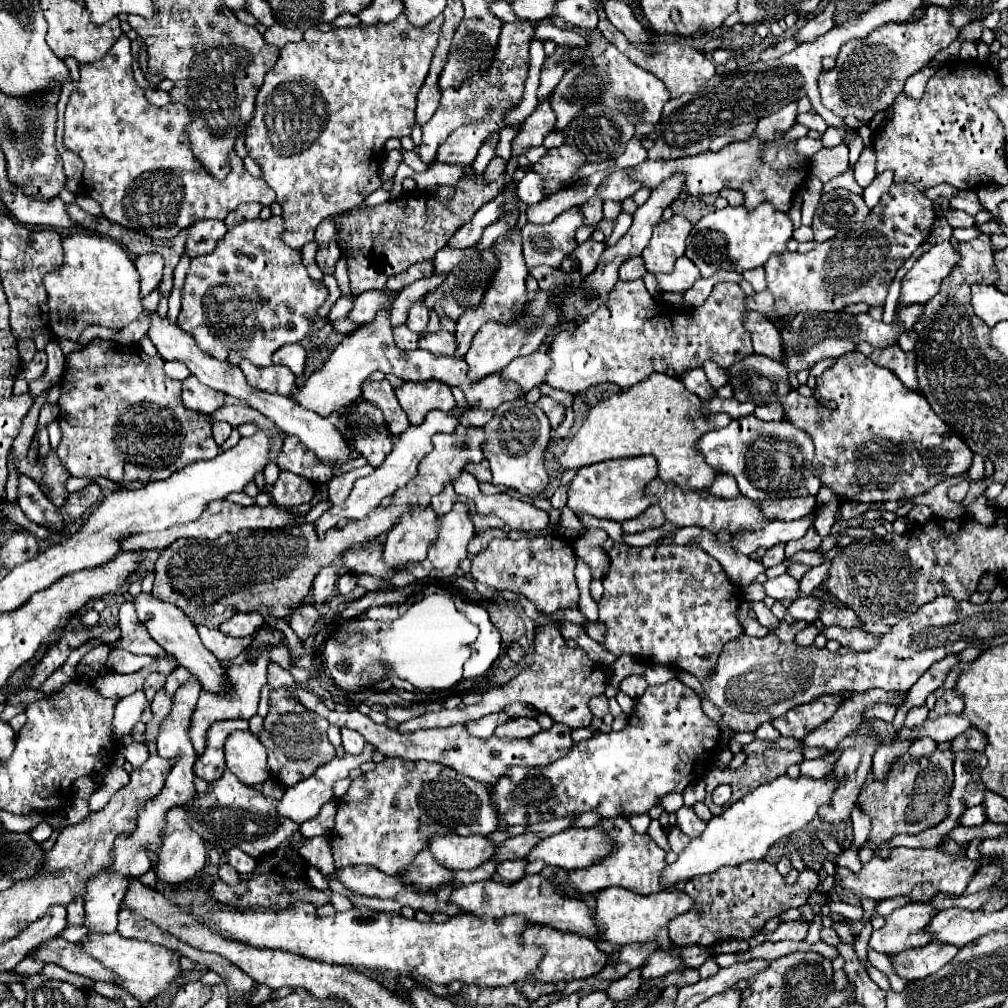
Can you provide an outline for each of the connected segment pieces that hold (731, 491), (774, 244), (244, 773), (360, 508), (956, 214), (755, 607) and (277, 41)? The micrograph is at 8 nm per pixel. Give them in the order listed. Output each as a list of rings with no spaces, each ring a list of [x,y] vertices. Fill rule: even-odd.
[[[718,475],[716,481],[712,483],[712,487],[708,487],[706,491],[716,497],[724,497],[724,499],[734,499],[736,495],[740,495],[736,479],[732,475]]]
[[[760,203],[754,211],[740,207],[724,207],[704,215],[688,235],[686,257],[700,269],[702,277],[712,277],[716,271],[744,273],[760,267],[770,255],[786,251],[786,241],[792,237],[792,221],[788,213],[776,211],[770,203]]]
[[[236,731],[224,745],[226,767],[242,785],[254,787],[270,779],[266,749],[250,731]]]
[[[430,411],[430,413],[424,417],[422,425],[418,425],[418,427],[408,427],[408,431],[404,431],[404,433],[396,439],[394,449],[388,453],[388,457],[384,459],[384,463],[382,463],[372,475],[358,479],[358,481],[354,483],[354,489],[350,491],[348,499],[346,499],[342,505],[332,505],[332,507],[314,523],[316,535],[320,535],[320,539],[322,539],[328,529],[346,523],[348,519],[362,519],[364,515],[368,515],[368,511],[372,511],[374,507],[380,505],[380,499],[382,499],[382,497],[394,495],[396,489],[404,487],[404,485],[412,479],[412,475],[416,475],[418,463],[432,451],[432,443],[430,443],[432,435],[434,435],[434,433],[452,433],[452,431],[456,429],[456,425],[458,425],[458,419],[452,417],[450,413]]]
[[[950,209],[944,217],[946,217],[946,221],[948,221],[952,227],[972,227],[972,225],[976,225],[976,219],[974,219],[972,215],[964,213],[964,211],[954,211],[954,209]]]
[[[762,601],[750,603],[750,609],[756,613],[756,619],[758,619],[764,627],[768,627],[768,629],[772,629],[772,631],[778,627],[778,619],[772,615],[772,611],[770,611]]]
[[[276,23],[276,25],[272,25],[272,27],[266,31],[264,41],[266,41],[268,45],[274,45],[274,47],[282,49],[282,47],[286,47],[286,45],[292,43],[292,41],[300,41],[302,35],[304,35],[302,29],[288,29],[288,27]]]

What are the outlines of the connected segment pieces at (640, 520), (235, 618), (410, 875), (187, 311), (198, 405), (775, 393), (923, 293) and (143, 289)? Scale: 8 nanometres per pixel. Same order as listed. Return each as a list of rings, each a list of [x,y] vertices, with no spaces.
[[[652,505],[642,515],[624,521],[622,531],[624,533],[640,533],[640,531],[646,531],[646,529],[656,529],[656,527],[664,525],[664,521],[666,519],[664,519],[664,511],[660,509],[660,505]]]
[[[236,613],[228,621],[220,625],[220,631],[228,637],[248,637],[258,631],[258,627],[264,623],[262,615],[256,613]]]
[[[424,849],[420,851],[420,855],[416,855],[416,859],[408,865],[406,871],[402,871],[400,875],[404,881],[412,883],[416,889],[436,889],[440,885],[446,885],[454,879],[454,871],[442,867],[432,851]]]
[[[282,217],[250,219],[230,229],[210,255],[190,261],[190,269],[182,287],[182,321],[178,327],[194,337],[198,347],[230,365],[250,361],[256,367],[272,365],[272,353],[286,343],[300,343],[308,337],[316,309],[326,301],[326,287],[322,281],[312,281],[302,265],[300,251],[290,249],[280,239]]]
[[[190,375],[182,383],[182,401],[188,409],[200,411],[200,413],[212,413],[224,405],[224,393],[202,385],[194,375]]]
[[[750,355],[748,359],[732,365],[728,371],[730,385],[734,387],[734,397],[738,401],[766,405],[790,393],[788,367],[770,357]]]
[[[950,243],[934,245],[914,263],[914,267],[902,279],[898,305],[924,305],[926,301],[930,301],[936,295],[936,291],[940,291],[940,283],[944,281],[944,277],[950,275],[958,261],[960,253],[956,253]]]
[[[156,253],[152,255],[142,255],[136,259],[136,269],[140,273],[140,295],[146,297],[152,293],[160,279],[162,279],[162,269],[164,269],[164,259]]]

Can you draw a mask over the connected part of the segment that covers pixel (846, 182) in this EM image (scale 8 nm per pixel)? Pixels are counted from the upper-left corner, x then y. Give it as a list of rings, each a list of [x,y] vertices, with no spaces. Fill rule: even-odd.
[[[850,169],[846,173],[842,173],[842,175],[838,175],[838,177],[834,177],[834,179],[830,179],[828,183],[824,184],[822,194],[828,193],[832,189],[838,189],[838,187],[844,187],[844,189],[848,189],[852,193],[862,193],[862,187],[856,183],[856,179],[854,179],[854,175],[852,175]]]

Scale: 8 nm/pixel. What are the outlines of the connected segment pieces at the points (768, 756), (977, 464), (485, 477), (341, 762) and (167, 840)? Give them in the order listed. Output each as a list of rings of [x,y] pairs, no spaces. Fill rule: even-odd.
[[[768,749],[768,751],[762,753],[762,755],[760,755],[760,753],[752,753],[752,755],[748,755],[746,763],[744,763],[740,769],[718,769],[718,767],[712,767],[712,769],[706,773],[706,799],[704,799],[704,803],[708,805],[708,809],[710,809],[714,815],[720,815],[728,805],[736,803],[736,801],[742,799],[746,793],[754,791],[756,787],[760,787],[760,785],[764,785],[764,783],[774,781],[776,777],[784,775],[786,769],[788,769],[792,763],[802,763],[802,761],[804,761],[804,757],[802,757],[802,751],[800,751],[800,749],[794,749],[794,751]],[[722,783],[728,783],[728,785],[732,787],[732,797],[730,797],[728,805],[718,807],[718,805],[712,803],[712,791],[714,791],[718,785],[722,785]]]
[[[974,454],[973,462],[967,472],[968,476],[976,482],[982,481],[985,477],[985,465],[982,457]]]
[[[482,459],[480,463],[468,463],[464,469],[470,471],[478,481],[490,481],[492,479],[490,467],[488,467],[488,461],[486,459]]]
[[[366,743],[366,745],[364,745],[364,751],[362,751],[360,755],[348,755],[348,753],[346,753],[344,757],[334,757],[330,763],[318,767],[308,779],[304,779],[304,781],[296,783],[294,787],[288,787],[288,789],[286,789],[286,793],[284,793],[284,797],[282,797],[282,801],[280,801],[280,805],[278,805],[278,813],[290,817],[290,819],[296,821],[296,823],[304,823],[304,821],[316,817],[318,811],[320,811],[320,807],[334,797],[334,795],[332,795],[334,783],[340,781],[340,779],[344,779],[344,777],[348,777],[350,769],[360,767],[360,765],[366,763],[366,761],[372,761],[374,751],[376,751],[376,747],[374,747],[372,743]]]
[[[172,807],[166,815],[166,829],[162,831],[160,851],[152,857],[152,869],[156,871],[158,881],[164,883],[182,883],[194,877],[206,863],[206,845],[202,837],[190,829],[188,813],[182,807]]]

